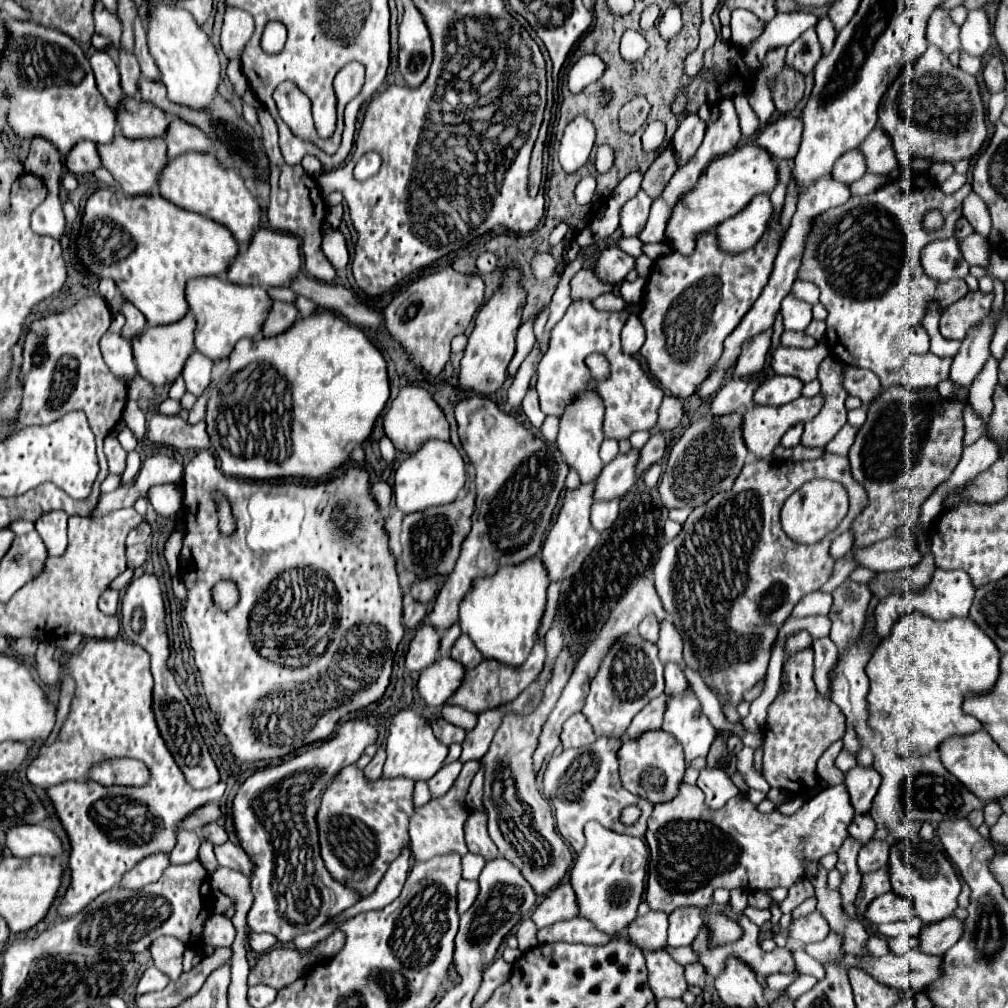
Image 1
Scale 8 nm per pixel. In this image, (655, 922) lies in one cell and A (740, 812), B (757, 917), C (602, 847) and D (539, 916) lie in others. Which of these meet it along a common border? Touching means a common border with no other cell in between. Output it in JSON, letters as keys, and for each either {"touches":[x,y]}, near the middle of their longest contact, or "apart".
{"A":{"touches":[659,910]},"B":"apart","C":{"touches":[630,922]},"D":"apart"}

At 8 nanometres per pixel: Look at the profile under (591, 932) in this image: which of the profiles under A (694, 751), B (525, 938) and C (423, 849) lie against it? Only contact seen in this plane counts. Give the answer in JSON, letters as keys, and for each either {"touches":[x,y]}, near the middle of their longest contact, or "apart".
{"A":"apart","B":{"touches":[537,937]},"C":"apart"}

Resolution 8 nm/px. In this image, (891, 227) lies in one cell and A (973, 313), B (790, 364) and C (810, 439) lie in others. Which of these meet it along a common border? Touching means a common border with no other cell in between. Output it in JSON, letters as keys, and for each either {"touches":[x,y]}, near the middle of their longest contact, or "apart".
{"A":{"touches":[955,302]},"B":{"touches":[828,346]},"C":{"touches":[838,358]}}

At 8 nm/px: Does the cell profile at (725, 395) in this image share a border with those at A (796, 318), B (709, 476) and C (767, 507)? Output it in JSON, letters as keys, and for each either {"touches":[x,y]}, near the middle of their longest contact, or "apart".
{"A":"apart","B":{"touches":[723,414]},"C":"apart"}

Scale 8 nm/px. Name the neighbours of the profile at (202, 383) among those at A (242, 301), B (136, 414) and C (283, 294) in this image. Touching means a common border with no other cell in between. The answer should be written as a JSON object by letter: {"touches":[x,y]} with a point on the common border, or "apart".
{"A":{"touches":[206,356]},"B":"apart","C":"apart"}

